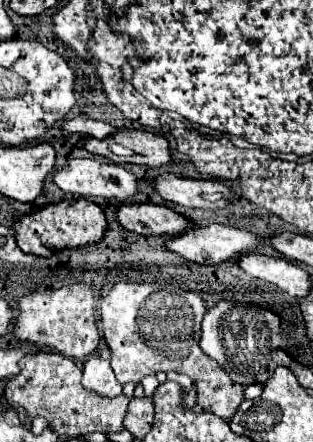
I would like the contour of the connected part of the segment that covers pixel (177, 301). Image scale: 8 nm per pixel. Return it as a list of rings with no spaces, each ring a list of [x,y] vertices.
[[[117,283],[113,289],[101,299],[101,329],[107,347],[111,349],[111,369],[117,375],[121,385],[125,383],[139,383],[147,375],[155,375],[159,371],[177,371],[185,373],[193,379],[197,389],[197,405],[221,419],[231,419],[237,411],[239,403],[243,401],[243,387],[233,383],[229,375],[221,371],[217,361],[209,359],[199,349],[199,325],[205,315],[203,299],[193,293],[185,291],[173,283]]]

